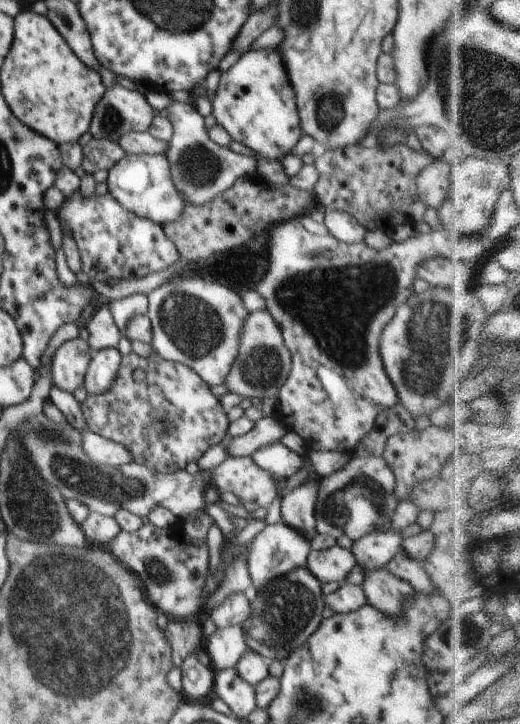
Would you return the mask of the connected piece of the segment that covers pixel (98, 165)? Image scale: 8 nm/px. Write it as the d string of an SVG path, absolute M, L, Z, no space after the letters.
M93 138L82 147L82 168L91 174L100 169L110 170L124 156L126 156L126 152L120 148L117 142Z

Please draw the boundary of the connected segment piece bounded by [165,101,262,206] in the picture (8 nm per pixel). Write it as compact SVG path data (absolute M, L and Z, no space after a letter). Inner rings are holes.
M172 101L169 105L169 119L173 126L173 135L168 143L166 160L170 164L172 182L186 204L204 206L216 196L232 188L238 178L250 178L257 175L262 167L255 156L237 154L229 147L220 146L210 139L205 127L204 117L192 103Z

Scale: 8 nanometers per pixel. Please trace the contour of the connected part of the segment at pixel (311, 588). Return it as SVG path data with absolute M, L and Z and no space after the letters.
M298 567L290 574L276 576L264 588L251 591L250 618L242 622L246 646L268 662L284 660L312 636L323 621L325 599L322 583L306 568Z

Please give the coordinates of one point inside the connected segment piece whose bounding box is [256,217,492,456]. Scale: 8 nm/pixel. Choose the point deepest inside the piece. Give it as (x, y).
(331, 300)

